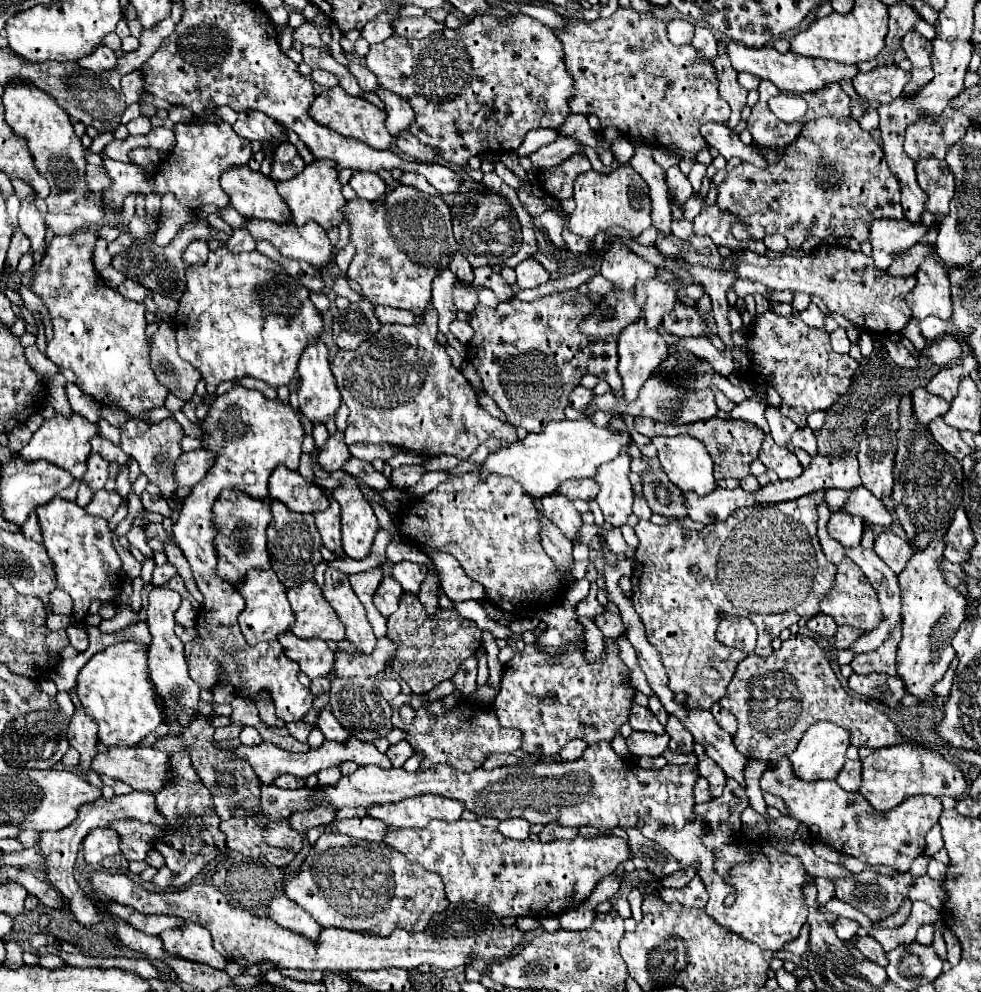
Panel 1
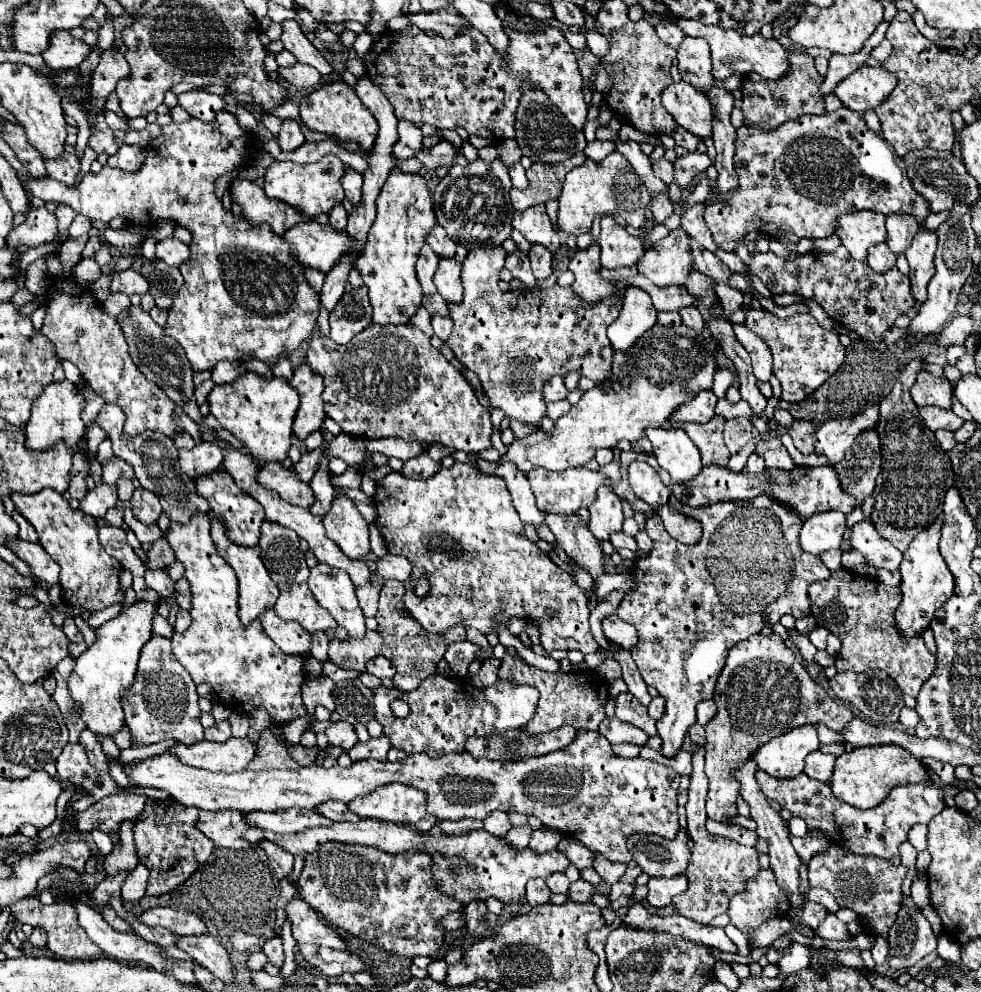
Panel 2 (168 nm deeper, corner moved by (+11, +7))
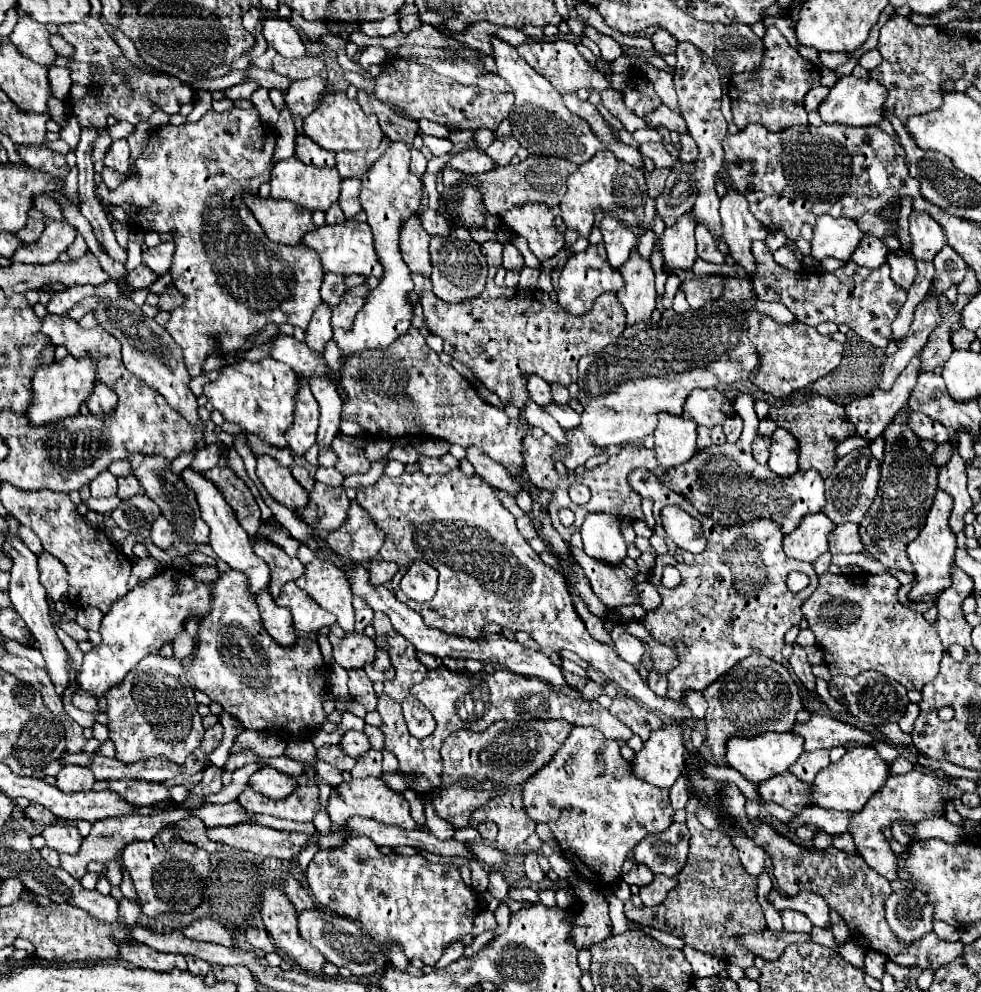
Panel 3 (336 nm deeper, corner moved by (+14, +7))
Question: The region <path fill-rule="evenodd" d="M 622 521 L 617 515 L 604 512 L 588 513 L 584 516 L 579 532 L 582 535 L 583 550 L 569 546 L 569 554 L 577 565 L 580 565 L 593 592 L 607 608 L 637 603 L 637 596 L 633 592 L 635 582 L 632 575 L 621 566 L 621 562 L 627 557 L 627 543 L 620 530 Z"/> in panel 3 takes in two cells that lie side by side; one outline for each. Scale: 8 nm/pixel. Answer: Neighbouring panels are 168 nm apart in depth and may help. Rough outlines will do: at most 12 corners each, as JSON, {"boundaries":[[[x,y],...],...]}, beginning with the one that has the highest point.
{"boundaries":[[[585,515],[585,553],[621,566],[627,543],[617,515]],[[569,546],[593,592],[607,608],[637,603],[623,566]]]}

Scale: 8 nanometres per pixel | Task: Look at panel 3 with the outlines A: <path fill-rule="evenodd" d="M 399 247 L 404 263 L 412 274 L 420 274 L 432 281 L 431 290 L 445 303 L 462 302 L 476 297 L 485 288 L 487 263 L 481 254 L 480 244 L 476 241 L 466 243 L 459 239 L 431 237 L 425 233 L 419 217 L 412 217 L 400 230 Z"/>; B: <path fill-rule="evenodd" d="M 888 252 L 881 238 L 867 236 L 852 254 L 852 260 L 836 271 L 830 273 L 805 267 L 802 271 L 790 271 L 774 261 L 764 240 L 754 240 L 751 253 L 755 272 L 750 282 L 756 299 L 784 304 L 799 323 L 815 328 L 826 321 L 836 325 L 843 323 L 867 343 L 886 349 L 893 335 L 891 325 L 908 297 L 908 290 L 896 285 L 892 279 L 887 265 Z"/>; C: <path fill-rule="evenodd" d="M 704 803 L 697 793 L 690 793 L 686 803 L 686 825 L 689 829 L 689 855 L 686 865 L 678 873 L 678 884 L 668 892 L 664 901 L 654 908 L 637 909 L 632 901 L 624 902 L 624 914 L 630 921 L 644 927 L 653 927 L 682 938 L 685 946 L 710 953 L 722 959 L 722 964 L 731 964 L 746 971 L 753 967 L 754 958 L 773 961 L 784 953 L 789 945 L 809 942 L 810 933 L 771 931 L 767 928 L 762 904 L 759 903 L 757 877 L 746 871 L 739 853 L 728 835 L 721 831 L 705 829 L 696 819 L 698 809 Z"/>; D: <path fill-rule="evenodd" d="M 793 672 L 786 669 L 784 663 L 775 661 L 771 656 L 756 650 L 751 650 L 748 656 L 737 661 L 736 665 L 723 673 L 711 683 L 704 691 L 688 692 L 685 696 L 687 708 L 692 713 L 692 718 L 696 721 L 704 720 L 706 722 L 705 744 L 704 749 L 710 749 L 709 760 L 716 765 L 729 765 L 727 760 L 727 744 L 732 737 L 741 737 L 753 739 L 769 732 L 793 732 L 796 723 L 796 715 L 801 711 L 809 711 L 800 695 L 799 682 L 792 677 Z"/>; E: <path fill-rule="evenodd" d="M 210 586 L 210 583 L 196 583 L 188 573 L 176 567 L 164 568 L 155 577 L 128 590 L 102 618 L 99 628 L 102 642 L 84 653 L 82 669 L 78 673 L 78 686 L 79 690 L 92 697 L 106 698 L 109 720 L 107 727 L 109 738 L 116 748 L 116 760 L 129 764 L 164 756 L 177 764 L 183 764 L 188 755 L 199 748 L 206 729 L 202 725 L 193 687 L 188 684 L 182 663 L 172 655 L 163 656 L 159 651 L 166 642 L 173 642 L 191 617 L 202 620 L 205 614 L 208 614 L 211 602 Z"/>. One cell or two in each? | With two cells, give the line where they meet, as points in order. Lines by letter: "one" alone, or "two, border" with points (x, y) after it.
A: two, border (431, 237), (428, 245), (432, 267), (430, 277)
B: two, border (850, 260), (866, 268), (877, 268), (884, 262), (886, 263)
C: two, border (766, 927), (760, 931), (741, 933), (736, 938), (755, 956)
D: two, border (702, 692), (707, 704), (703, 719)
E: two, border (158, 652), (146, 655), (118, 684), (114, 684), (102, 695)

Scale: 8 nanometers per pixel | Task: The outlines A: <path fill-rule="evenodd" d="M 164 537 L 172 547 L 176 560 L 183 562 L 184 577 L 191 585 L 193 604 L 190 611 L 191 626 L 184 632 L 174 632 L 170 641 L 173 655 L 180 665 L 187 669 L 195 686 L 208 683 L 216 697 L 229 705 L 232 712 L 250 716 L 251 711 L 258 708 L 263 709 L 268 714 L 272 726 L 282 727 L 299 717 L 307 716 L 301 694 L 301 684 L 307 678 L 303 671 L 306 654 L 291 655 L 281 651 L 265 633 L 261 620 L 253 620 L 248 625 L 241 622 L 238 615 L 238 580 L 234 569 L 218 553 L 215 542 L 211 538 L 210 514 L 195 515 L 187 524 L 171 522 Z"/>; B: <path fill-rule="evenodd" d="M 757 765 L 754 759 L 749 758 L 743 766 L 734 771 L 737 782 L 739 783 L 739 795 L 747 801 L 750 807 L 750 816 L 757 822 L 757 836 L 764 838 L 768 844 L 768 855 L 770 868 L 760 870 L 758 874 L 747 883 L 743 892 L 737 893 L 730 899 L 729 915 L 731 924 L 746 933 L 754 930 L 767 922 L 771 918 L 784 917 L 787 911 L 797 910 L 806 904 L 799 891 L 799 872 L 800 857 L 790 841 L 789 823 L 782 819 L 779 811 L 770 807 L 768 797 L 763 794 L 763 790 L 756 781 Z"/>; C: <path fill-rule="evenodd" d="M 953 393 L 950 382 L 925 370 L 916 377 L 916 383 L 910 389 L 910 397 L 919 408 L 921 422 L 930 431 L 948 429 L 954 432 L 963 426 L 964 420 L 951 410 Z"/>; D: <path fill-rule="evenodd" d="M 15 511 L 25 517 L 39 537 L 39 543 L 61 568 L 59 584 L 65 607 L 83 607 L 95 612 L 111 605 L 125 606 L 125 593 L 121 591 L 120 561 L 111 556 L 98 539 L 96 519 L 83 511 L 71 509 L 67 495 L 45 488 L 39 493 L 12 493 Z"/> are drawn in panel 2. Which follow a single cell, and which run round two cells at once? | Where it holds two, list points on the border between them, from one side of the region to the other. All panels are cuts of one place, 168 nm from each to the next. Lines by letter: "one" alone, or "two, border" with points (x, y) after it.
A: one
B: two, border (770, 867), (776, 884), (786, 896), (791, 908)
C: two, border (919, 408), (931, 405), (950, 410)
D: one

